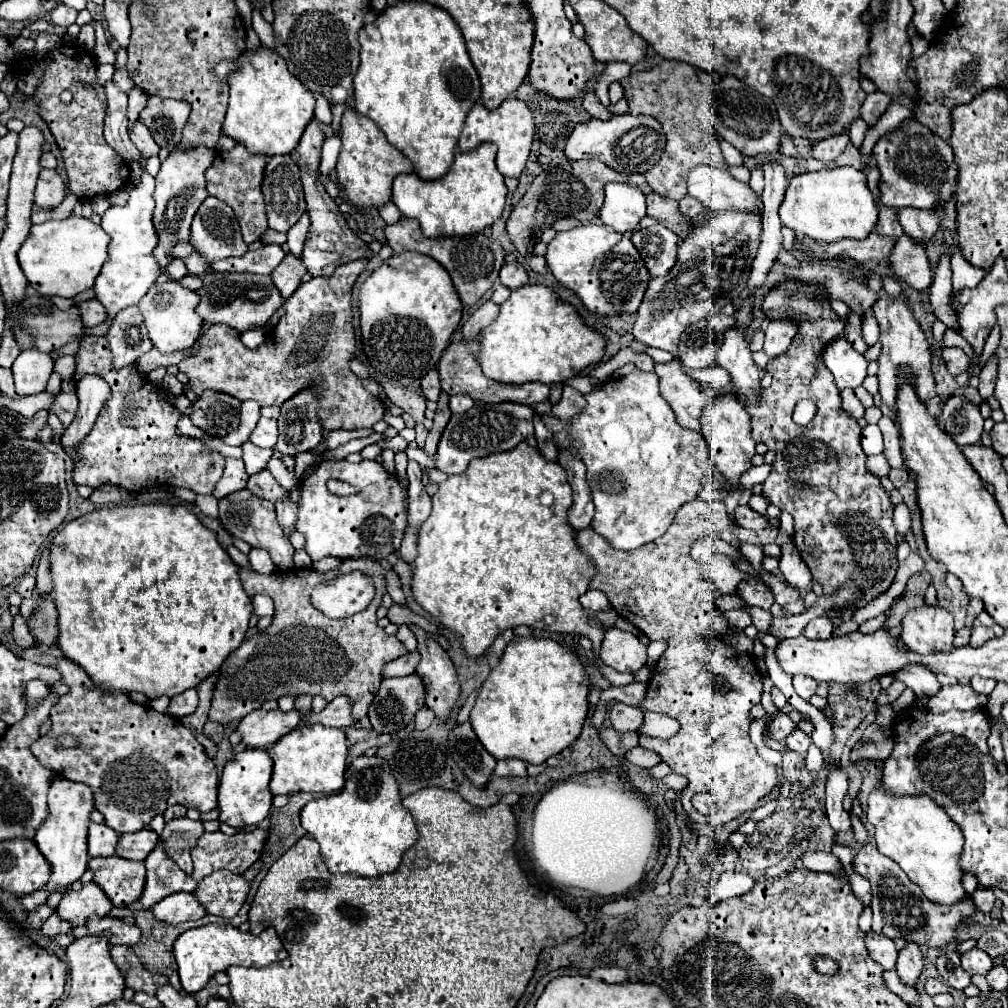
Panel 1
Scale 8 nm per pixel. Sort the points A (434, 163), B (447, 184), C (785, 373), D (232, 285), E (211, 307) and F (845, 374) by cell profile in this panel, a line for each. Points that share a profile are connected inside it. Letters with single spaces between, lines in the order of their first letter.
A
B
C
D E
F

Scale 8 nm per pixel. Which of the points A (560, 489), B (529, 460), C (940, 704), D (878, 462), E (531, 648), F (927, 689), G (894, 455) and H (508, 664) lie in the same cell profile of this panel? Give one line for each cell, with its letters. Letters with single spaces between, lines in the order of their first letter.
A B
C
D
E H
F
G

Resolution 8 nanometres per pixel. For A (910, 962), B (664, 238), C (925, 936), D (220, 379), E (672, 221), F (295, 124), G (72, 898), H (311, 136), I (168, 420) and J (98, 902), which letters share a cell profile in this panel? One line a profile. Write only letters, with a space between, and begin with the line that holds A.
A
B
C
D
E
F
G J
H
I

